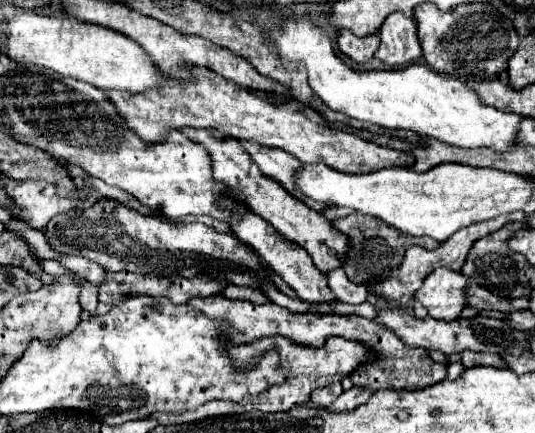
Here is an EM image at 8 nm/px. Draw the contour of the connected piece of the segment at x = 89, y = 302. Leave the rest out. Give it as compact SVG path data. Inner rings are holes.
M85 282L85 290L81 290L81 306L83 310L91 312L91 316L95 316L95 308L97 308L97 286Z

